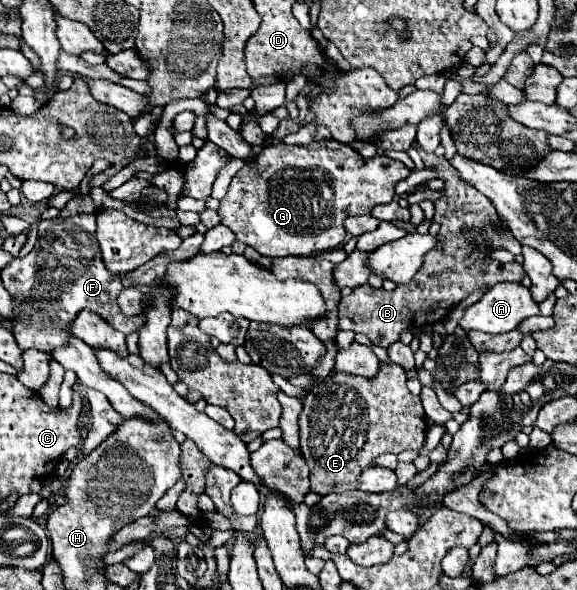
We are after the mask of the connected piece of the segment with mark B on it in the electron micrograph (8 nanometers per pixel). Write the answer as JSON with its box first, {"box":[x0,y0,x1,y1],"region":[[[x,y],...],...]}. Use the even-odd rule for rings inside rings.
{"box":[339,150,525,348],"region":[[[419,150],[425,166],[437,168],[437,178],[445,180],[443,192],[447,198],[435,200],[435,216],[433,220],[441,224],[439,228],[439,246],[431,250],[425,258],[425,268],[419,272],[421,280],[413,284],[401,284],[395,290],[373,288],[369,284],[353,288],[353,292],[339,302],[339,330],[353,330],[355,334],[365,334],[371,344],[389,348],[399,340],[401,330],[411,326],[429,326],[447,318],[447,314],[461,304],[475,290],[487,292],[491,286],[499,282],[521,282],[525,272],[519,262],[497,262],[489,254],[495,250],[519,250],[521,244],[515,242],[515,236],[509,230],[499,226],[499,216],[495,214],[495,206],[491,206],[489,198],[483,198],[479,190],[459,178],[459,172],[443,158],[435,154],[423,154]],[[499,226],[499,228],[495,228]],[[435,268],[435,274],[433,274]],[[441,276],[441,280],[439,280]]]}

